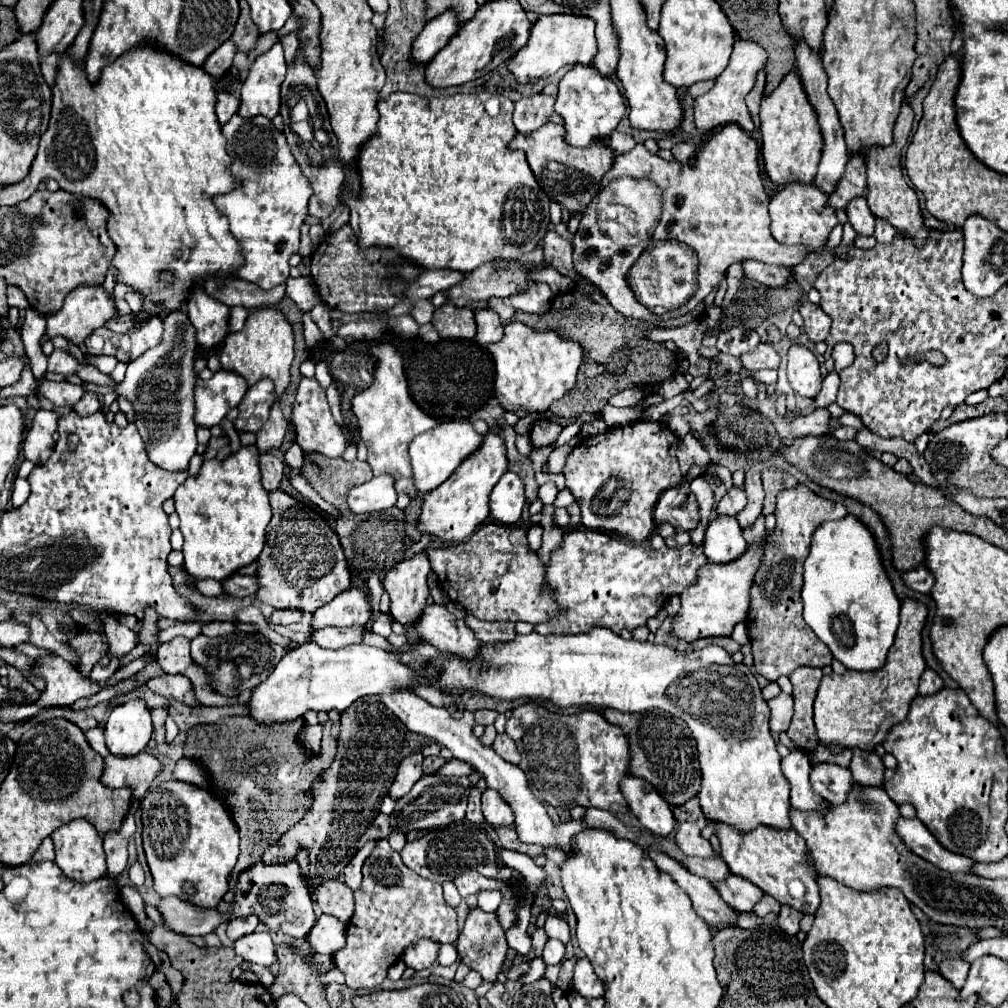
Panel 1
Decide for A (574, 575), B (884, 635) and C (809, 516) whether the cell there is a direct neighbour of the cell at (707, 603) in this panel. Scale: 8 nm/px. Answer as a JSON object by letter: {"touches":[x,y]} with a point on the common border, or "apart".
{"A":{"touches":[697,579]},"B":"apart","C":{"touches":[755,576]}}

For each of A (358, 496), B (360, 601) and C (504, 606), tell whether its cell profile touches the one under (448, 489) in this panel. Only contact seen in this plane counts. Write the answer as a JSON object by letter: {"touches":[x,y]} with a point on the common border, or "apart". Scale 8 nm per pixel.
{"A":"apart","B":"apart","C":{"touches":[469,536]}}

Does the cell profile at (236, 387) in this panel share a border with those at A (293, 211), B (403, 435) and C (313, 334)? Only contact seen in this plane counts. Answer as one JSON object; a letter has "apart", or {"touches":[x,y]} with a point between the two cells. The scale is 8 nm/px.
{"A":"apart","B":"apart","C":"apart"}

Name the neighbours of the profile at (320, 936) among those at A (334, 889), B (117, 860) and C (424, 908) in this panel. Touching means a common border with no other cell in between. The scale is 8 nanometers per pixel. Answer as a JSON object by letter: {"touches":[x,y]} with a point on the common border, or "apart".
{"A":{"touches":[335,917]},"B":"apart","C":{"touches":[345,939]}}

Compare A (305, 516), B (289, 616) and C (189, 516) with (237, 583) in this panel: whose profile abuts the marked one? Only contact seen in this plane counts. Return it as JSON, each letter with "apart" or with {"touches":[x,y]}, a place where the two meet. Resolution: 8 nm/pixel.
{"A":{"touches":[257,584]},"B":"apart","C":{"touches":[228,576]}}

